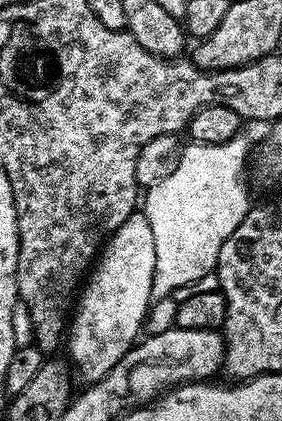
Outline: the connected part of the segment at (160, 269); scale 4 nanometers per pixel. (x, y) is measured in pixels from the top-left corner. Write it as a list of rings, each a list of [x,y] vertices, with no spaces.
[[[241,134],[227,140],[225,144],[189,143],[181,151],[178,167],[167,178],[162,178],[158,186],[147,189],[142,196],[142,211],[150,222],[154,234],[154,282],[152,295],[156,300],[166,299],[176,294],[179,288],[196,286],[203,276],[213,275],[216,259],[222,250],[222,242],[238,230],[238,222],[246,218],[250,207],[248,188],[244,185],[244,163],[248,160],[247,135]]]

